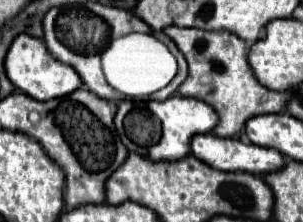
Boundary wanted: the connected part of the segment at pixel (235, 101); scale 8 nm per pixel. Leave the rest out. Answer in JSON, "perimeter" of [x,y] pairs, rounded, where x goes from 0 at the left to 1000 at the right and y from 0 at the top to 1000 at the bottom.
{"perimeter":[[[551,122],[545,149],[578,185],[591,230],[611,248],[624,293],[624,338],[604,383],[584,401],[591,428],[644,437],[690,464],[716,518],[723,554],[703,599],[723,617],[776,617],[795,599],[809,554],[868,509],[914,509],[941,491],[947,437],[921,410],[868,392],[815,284],[815,194],[756,140],[677,140],[677,131],[597,131]]]}

